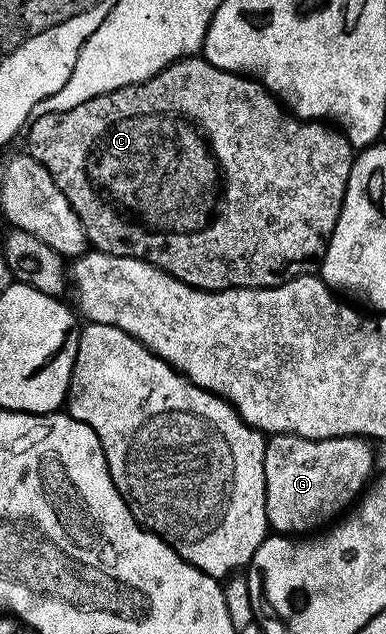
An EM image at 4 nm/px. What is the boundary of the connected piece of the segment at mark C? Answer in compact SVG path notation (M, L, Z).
M200 54L167 64L158 74L140 84L122 86L113 92L95 96L65 112L37 116L27 125L26 136L27 132L28 155L50 170L50 178L54 178L58 190L62 190L70 206L74 206L74 214L78 214L88 235L88 243L95 251L145 260L176 280L192 288L200 288L203 292L225 292L231 288L277 288L279 284L298 276L313 275L324 261L328 243L334 234L354 159L352 143L346 139L343 131L324 122L302 120L292 115L261 81L216 68Z

